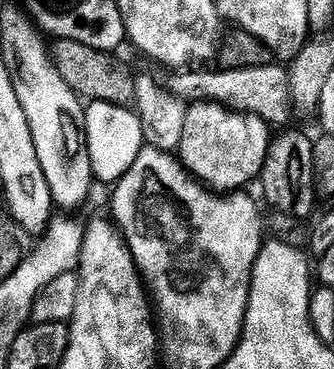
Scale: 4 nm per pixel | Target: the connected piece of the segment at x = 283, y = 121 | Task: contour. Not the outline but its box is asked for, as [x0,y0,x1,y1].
[171,64,295,128]

